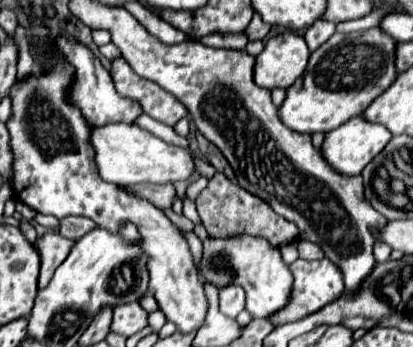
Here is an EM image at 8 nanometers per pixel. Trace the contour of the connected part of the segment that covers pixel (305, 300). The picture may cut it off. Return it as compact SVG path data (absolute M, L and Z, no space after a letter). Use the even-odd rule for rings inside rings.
M296 259L290 265L290 271L294 275L294 285L292 285L292 293L290 293L290 301L276 311L272 317L268 317L268 321L272 325L284 325L284 323L292 323L298 321L306 315L312 315L316 311L320 311L324 305L332 303L334 299L340 297L340 293L344 291L344 277L342 271L328 259L320 259L320 261L306 261L306 259Z

